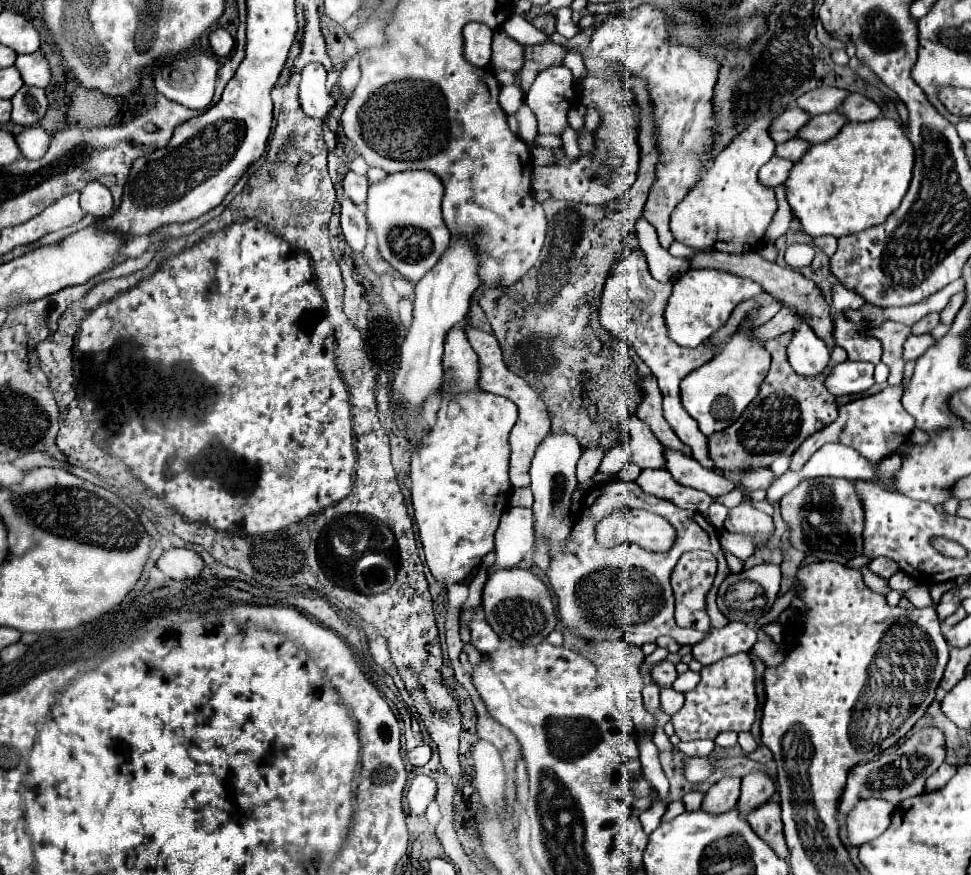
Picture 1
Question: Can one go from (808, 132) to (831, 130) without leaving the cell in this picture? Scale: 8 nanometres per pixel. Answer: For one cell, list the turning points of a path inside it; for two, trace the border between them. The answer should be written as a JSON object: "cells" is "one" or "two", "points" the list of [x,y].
{"cells":"one","points":[[820,134]]}

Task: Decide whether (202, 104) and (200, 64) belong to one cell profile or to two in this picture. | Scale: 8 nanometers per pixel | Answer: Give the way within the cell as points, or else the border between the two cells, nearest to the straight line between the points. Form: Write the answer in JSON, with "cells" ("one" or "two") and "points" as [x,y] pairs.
{"cells":"one","points":[[202,84]]}

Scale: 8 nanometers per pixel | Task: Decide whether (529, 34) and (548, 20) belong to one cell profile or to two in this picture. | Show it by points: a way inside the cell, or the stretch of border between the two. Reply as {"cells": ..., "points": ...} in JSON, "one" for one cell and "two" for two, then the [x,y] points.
{"cells":"two","points":[[531,22],[533,26],[537,28],[537,30],[542,30],[543,32],[545,32],[545,34],[548,34],[548,36],[550,36]]}

